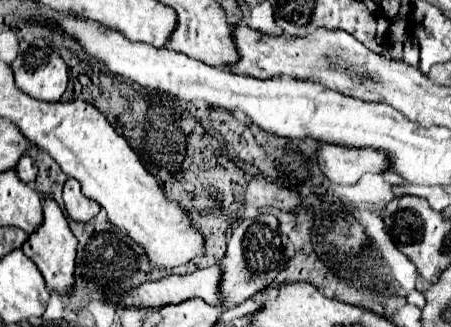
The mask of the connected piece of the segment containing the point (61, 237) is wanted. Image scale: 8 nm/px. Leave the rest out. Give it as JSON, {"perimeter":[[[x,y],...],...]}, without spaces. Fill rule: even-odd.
{"perimeter":[[[52,196],[44,198],[42,204],[44,210],[44,222],[40,224],[38,230],[34,230],[28,240],[22,244],[24,254],[38,266],[38,270],[42,272],[46,284],[50,290],[66,294],[68,288],[74,284],[74,260],[76,260],[76,238],[68,228],[68,222],[60,210],[60,206],[56,204],[56,200]]]}

